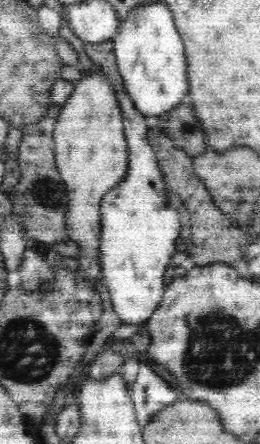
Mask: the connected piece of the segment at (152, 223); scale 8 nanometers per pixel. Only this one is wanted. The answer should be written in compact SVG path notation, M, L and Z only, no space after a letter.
M112 40L99 43L84 42L87 56L107 76L115 90L119 109L123 114L124 133L128 143L129 171L122 183L111 189L101 203L100 263L103 264L103 285L109 291L112 307L122 323L145 324L163 299L163 276L177 251L179 241L179 211L173 206L164 189L164 179L148 143L150 121L134 106L126 94L125 83L119 75Z

